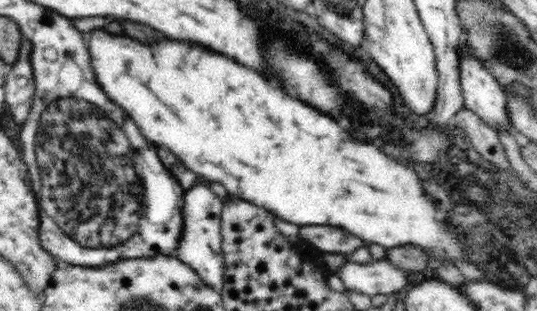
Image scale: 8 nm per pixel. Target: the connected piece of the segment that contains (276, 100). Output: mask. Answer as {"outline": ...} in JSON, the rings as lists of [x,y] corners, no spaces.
{"outline":[[[102,28],[91,30],[86,36],[90,53],[90,64],[99,86],[111,100],[118,103],[131,116],[131,119],[139,126],[141,134],[145,135],[149,142],[153,142],[155,146],[167,147],[196,176],[203,177],[203,179],[207,179],[210,183],[215,181],[221,183],[228,193],[235,195],[236,199],[245,200],[265,208],[265,210],[275,217],[278,216],[299,227],[315,225],[343,227],[347,233],[351,233],[351,235],[355,235],[355,237],[359,237],[363,241],[377,243],[381,247],[415,245],[415,247],[421,247],[423,251],[427,251],[430,257],[435,259],[445,259],[453,263],[469,262],[469,247],[465,245],[465,241],[459,237],[457,231],[453,229],[453,226],[449,222],[445,222],[445,219],[443,221],[437,221],[435,201],[431,199],[431,195],[427,195],[427,191],[421,185],[421,177],[409,165],[403,165],[403,163],[395,161],[393,157],[389,157],[387,153],[383,153],[379,147],[375,147],[369,141],[365,141],[365,143],[363,141],[353,141],[351,131],[341,129],[341,125],[337,121],[333,121],[327,115],[321,115],[319,111],[315,111],[307,103],[297,101],[297,99],[291,99],[279,87],[275,87],[273,83],[269,83],[267,79],[263,79],[259,73],[255,73],[255,71],[251,71],[251,69],[247,69],[247,67],[243,67],[243,65],[239,65],[239,63],[235,63],[235,61],[231,61],[231,59],[227,59],[223,55],[205,51],[203,47],[197,47],[197,45],[173,41],[175,43],[175,51],[173,51],[173,47],[169,49],[171,41],[167,41],[168,38],[166,37],[163,39],[165,39],[163,47],[153,47],[155,43],[144,44],[127,35],[121,37],[121,35],[110,34]]]}

